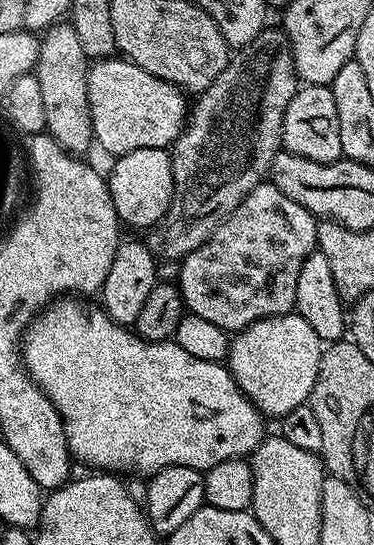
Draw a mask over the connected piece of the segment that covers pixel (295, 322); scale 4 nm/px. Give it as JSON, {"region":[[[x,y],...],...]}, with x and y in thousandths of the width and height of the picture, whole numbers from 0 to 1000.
{"region":[[[727,578],[684,585],[668,600],[652,600],[620,617],[607,672],[639,714],[701,761],[749,765],[778,758],[778,750],[824,741],[853,684],[861,642],[864,624],[805,578]]]}

